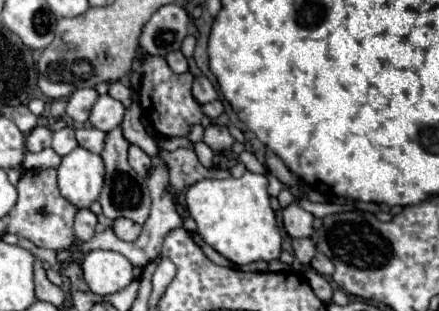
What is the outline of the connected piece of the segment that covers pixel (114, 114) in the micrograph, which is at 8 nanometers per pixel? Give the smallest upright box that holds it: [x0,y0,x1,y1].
[90,95,124,133]

